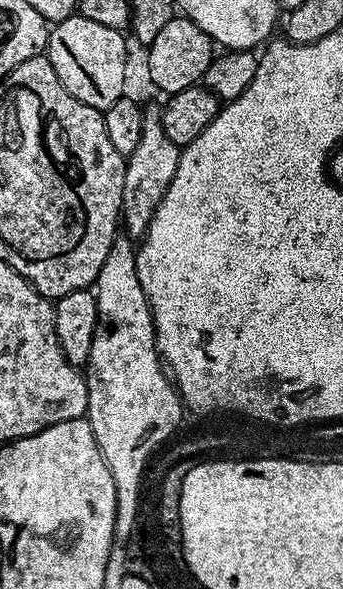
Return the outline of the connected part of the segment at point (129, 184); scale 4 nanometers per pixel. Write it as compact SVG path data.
M144 109L141 140L137 140L137 148L133 148L133 152L125 158L127 167L125 188L121 192L121 226L126 237L132 240L142 239L143 233L149 228L149 220L153 220L153 212L157 212L157 204L161 204L173 180L173 172L177 172L179 167L180 149L180 146L173 144L173 140L169 140L169 136L165 136L160 111Z

